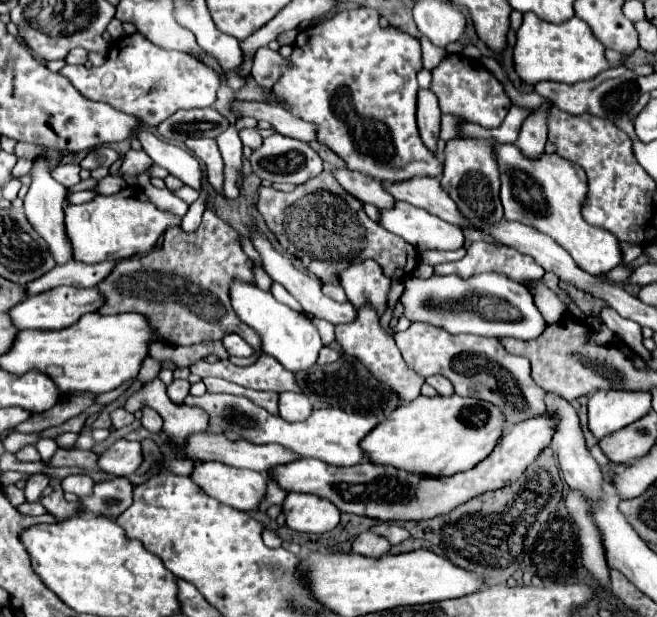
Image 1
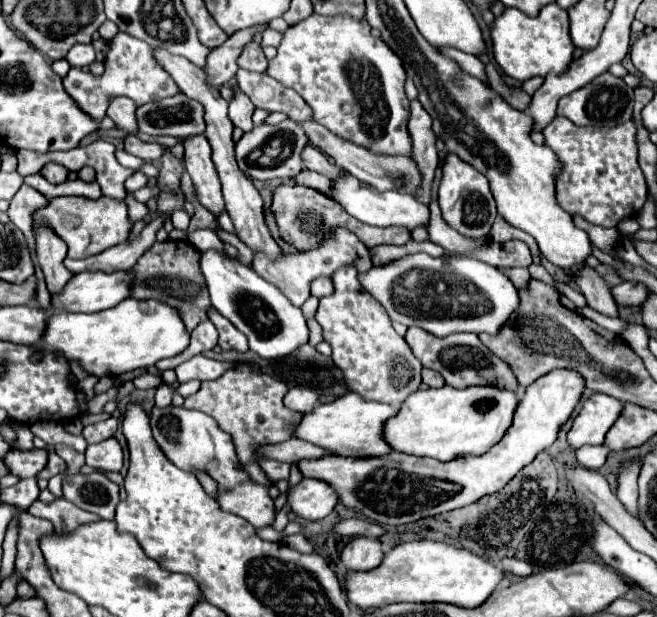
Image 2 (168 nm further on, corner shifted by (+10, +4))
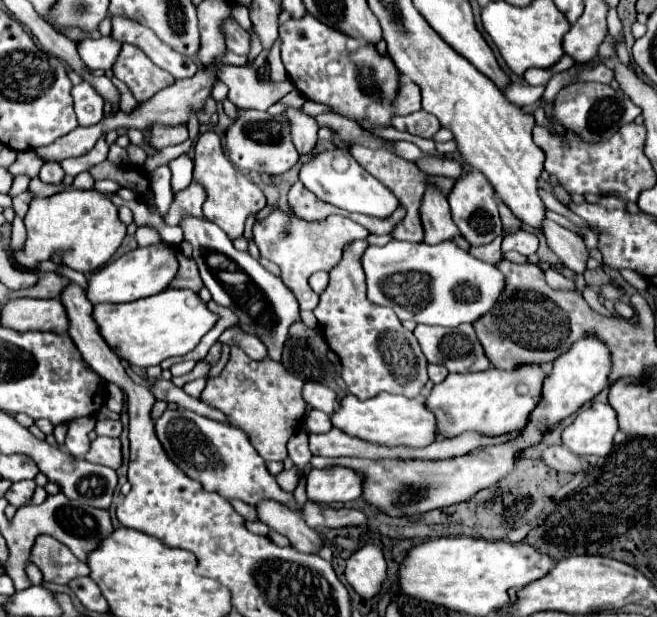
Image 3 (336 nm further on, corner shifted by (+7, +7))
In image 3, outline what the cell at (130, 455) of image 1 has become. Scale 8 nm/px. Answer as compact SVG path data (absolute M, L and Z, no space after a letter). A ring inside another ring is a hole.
M96 437L90 443L90 451L84 455L86 461L90 463L100 463L110 469L118 469L122 463L122 453L120 453L120 439L112 437Z

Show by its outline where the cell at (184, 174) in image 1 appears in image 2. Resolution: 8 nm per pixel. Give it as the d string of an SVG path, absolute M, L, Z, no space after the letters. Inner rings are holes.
M119 96L119 98L113 98L111 104L109 104L109 110L107 110L107 116L115 122L115 126L127 134L137 134L139 128L137 128L137 116L135 116L135 110L137 106L133 104L133 100L125 98L125 96Z

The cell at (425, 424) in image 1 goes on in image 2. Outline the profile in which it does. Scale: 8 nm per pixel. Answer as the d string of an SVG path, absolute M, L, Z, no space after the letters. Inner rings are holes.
M493 386L417 390L399 406L399 414L385 422L385 442L397 452L429 456L441 462L449 462L457 456L481 456L497 444L511 426L517 402L517 394Z

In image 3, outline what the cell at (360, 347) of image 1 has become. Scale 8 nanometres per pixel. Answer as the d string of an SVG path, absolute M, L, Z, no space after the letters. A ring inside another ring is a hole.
M366 239L352 241L344 247L344 257L330 271L330 283L320 295L314 315L328 347L342 363L342 379L352 395L358 399L372 399L386 391L404 397L420 397L420 391L428 381L428 361L414 333L402 327L392 309L368 301L364 271L360 269L360 255L366 247Z

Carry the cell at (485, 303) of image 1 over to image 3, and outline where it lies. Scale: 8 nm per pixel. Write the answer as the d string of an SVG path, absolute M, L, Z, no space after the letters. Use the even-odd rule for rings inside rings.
M392 239L384 247L368 245L360 263L366 273L368 299L390 307L400 321L412 319L442 327L474 323L496 305L504 289L504 277L494 265L472 257L454 241L428 245Z

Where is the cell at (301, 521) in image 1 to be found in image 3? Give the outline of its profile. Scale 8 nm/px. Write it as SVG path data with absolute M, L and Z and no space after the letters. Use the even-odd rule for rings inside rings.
M332 465L328 469L312 469L308 475L308 499L316 503L346 503L358 499L364 477L348 467Z

